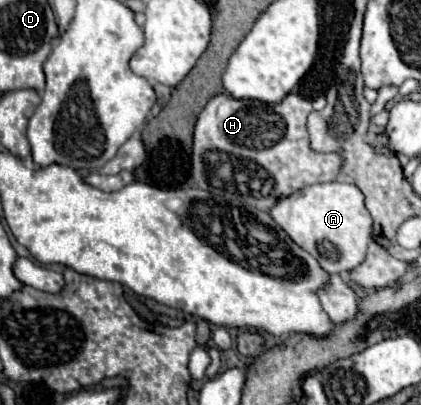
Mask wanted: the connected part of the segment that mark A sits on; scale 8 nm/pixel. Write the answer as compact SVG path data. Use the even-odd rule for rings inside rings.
M318 183L280 199L270 217L290 235L290 239L308 251L328 273L352 271L366 257L366 247L372 241L372 217L366 211L364 195L350 183Z

